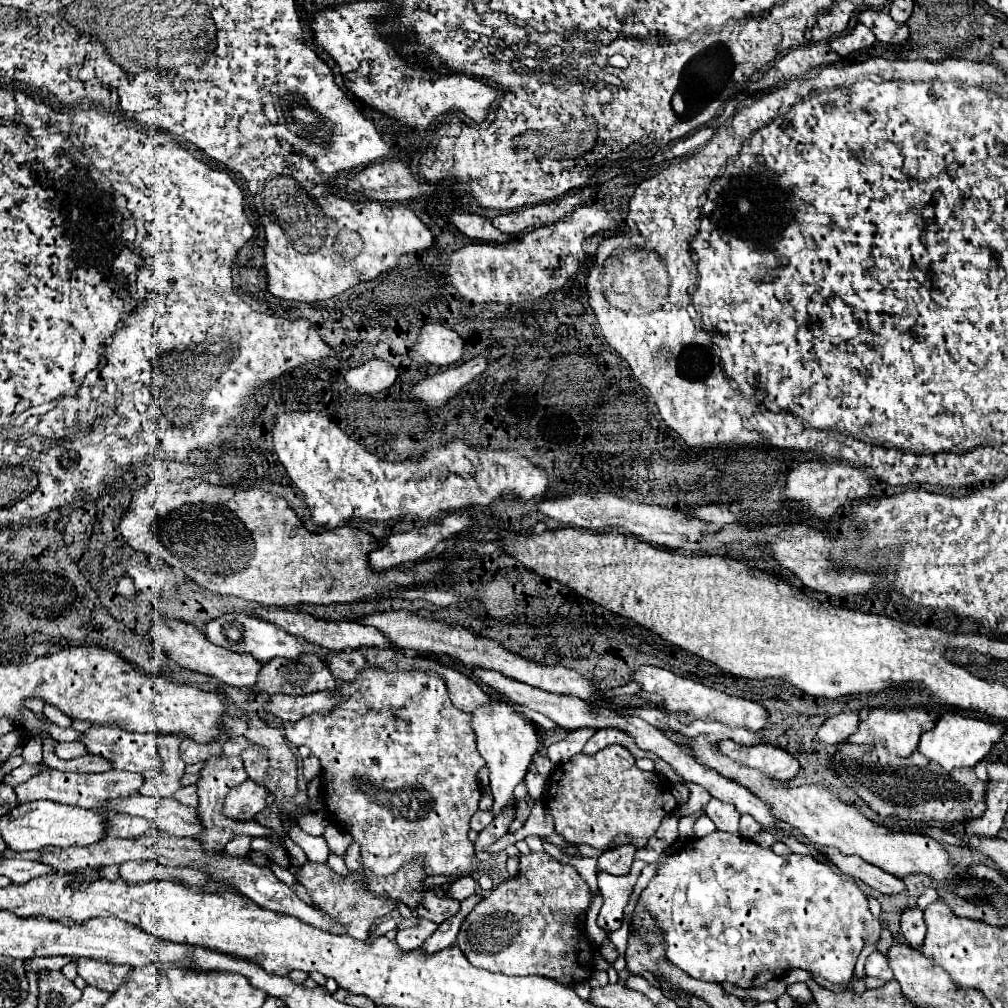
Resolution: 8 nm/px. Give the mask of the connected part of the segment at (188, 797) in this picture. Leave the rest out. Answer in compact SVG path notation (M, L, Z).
M195 785L181 787L181 789L175 793L175 799L177 799L177 801L181 801L183 805L197 807L197 805L199 805L199 801L197 801L197 787L195 787Z

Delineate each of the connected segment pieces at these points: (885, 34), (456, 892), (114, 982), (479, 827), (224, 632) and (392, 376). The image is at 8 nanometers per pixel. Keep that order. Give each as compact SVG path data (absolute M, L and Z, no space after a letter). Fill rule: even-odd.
M865 9L859 13L859 21L869 27L875 37L881 41L881 43L901 43L909 37L909 29L907 25L899 25L895 23L887 13L883 11L873 11L873 9Z
M465 877L465 879L457 879L455 883L449 885L449 897L451 899L457 899L457 901L463 901L465 897L471 897L475 895L475 879L473 877Z
M89 957L77 959L77 973L85 979L85 983L97 989L105 989L107 993L113 993L117 985L121 985L121 979L127 977L129 969L131 969L129 965L101 963L99 959L89 959Z
M477 811L473 817L471 817L471 829L473 831L483 831L485 825L489 825L493 821L493 813L491 811Z
M225 613L219 619L209 621L205 625L205 637L211 643L217 643L229 651L251 653L257 661L271 661L275 657L293 659L303 653L303 639L301 637L293 637L291 633L283 631L281 627L277 627L273 623L267 623L267 621L251 617L251 615L243 615L243 613Z
M383 359L367 361L345 375L349 387L357 389L359 393L379 393L389 389L397 379L397 369Z

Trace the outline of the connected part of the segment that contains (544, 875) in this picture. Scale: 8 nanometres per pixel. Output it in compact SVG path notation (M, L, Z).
M531 851L529 855L521 855L517 877L497 885L489 897L475 905L469 917L461 923L457 935L457 947L465 953L465 957L479 969L503 975L541 975L563 985L577 985L587 981L595 965L591 961L597 951L593 943L587 939L585 929L581 927L581 915L591 905L589 885L581 879L575 867L561 863L545 851Z

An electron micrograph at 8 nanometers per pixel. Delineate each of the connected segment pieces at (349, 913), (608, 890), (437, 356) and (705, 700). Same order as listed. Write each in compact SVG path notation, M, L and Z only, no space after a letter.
M353 841L345 851L345 863L349 869L347 877L337 875L329 865L307 861L301 867L301 871L297 873L297 883L301 883L307 889L315 909L321 909L329 917L337 919L337 923L351 937L367 939L367 935L369 935L367 931L373 925L373 921L391 915L397 909L397 903L405 903L411 911L417 909L417 905L421 903L421 893L425 893L429 889L423 885L423 881L429 875L425 873L425 867L419 861L401 865L401 869L397 869L397 873L393 873L393 875L385 875L385 877L375 875L373 871L363 867L363 863L359 859L359 851L361 851L361 847L357 841Z
M634 860L629 875L609 875L605 871L597 873L599 879L599 891L603 895L603 907L599 913L599 927L615 931L621 927L623 921L623 907L629 903L629 895L633 893L635 881L641 875L641 871L645 867L643 861Z
M429 323L425 325L423 333L419 335L419 341L415 345L415 351L439 367L448 367L463 357L463 339L459 335L443 325Z
M641 667L635 671L633 681L639 683L643 687L643 691L647 693L657 693L663 697L663 707L667 709L669 715L675 715L681 721L691 721L691 719L703 719L703 721L719 721L731 727L737 725L747 725L751 731L759 731L765 727L767 723L767 711L749 699L741 699L741 697L731 697L723 691L711 689L703 683L685 679L681 675L675 675L667 669L659 669L659 667Z

